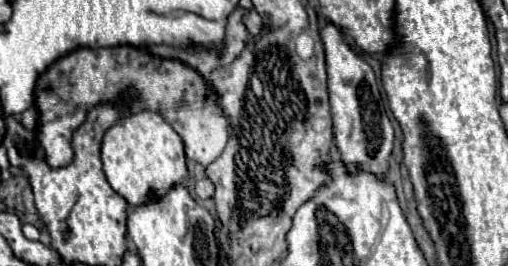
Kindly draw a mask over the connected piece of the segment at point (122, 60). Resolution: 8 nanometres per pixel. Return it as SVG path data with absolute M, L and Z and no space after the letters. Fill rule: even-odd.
M114 46L114 48L76 48L66 56L58 58L36 82L38 128L36 140L44 148L44 160L50 168L68 166L74 158L72 134L86 122L86 114L100 104L122 104L130 94L138 100L128 102L122 114L130 116L140 110L152 110L180 134L186 146L186 156L202 166L212 164L228 142L228 120L218 102L218 94L208 82L176 58L160 58L144 48L136 46Z

